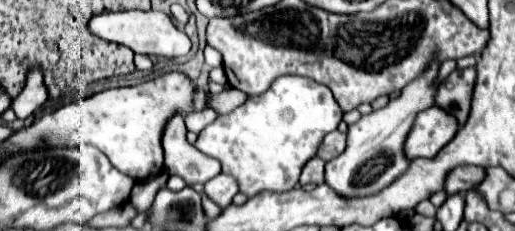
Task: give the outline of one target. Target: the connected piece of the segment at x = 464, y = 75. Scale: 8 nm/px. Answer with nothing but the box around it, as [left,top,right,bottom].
[435,68,475,126]

